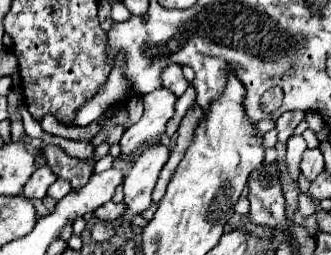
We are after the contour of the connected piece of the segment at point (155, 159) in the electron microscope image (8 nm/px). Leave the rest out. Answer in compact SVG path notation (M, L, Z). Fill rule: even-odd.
M161 142L147 144L147 148L141 150L131 172L123 180L125 202L129 206L127 212L123 214L125 224L131 224L133 216L145 212L151 206L151 192L167 158L169 158L169 150Z

